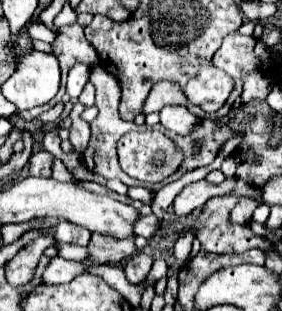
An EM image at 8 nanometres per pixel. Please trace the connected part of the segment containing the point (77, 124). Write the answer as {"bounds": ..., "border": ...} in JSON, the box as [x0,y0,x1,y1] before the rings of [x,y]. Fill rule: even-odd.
{"bounds":[69,102,89,152],"border":[[[80,102],[73,105],[73,109],[70,113],[72,120],[71,128],[69,128],[69,142],[73,146],[75,152],[83,152],[89,144],[89,124],[85,120],[81,120],[81,114],[85,110],[85,106]]]}

